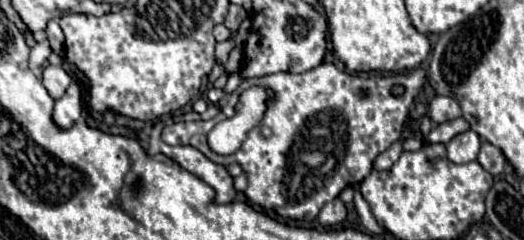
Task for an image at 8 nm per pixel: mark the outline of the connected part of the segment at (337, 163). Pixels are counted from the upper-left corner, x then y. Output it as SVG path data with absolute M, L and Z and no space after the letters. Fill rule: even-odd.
M322 63L320 67L294 75L294 73L274 73L274 75L264 75L258 79L244 79L236 91L228 95L226 105L220 109L220 113L210 119L210 121L190 121L190 123L174 123L162 129L162 139L168 145L192 145L200 149L208 159L214 161L216 153L208 153L208 133L210 129L220 123L222 119L228 119L234 115L234 107L238 103L238 97L242 89L248 89L252 85L262 85L270 87L274 91L274 101L268 103L268 111L264 119L248 133L246 141L242 147L232 153L232 161L240 163L246 177L248 177L248 187L246 187L246 197L252 203L262 205L264 209L274 209L280 217L296 219L296 221L314 221L318 217L318 211L324 207L324 203L332 201L334 197L340 195L344 187L360 183L370 171L372 171L372 161L376 159L378 153L386 151L392 141L398 141L404 131L404 121L408 115L408 107L414 103L414 97L420 93L424 87L424 69L412 69L408 73L398 73L398 75L350 75L346 71L336 69L332 63ZM392 85L404 85L406 93L402 97L392 95Z

